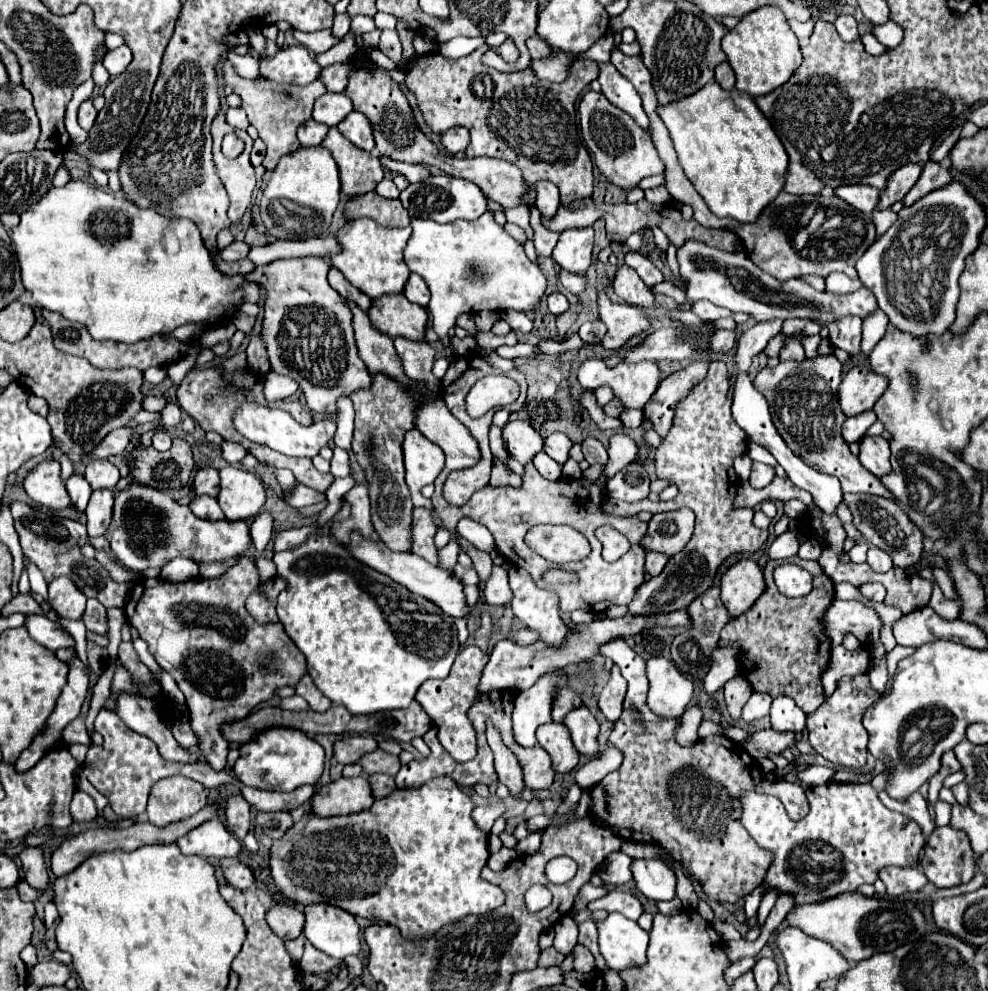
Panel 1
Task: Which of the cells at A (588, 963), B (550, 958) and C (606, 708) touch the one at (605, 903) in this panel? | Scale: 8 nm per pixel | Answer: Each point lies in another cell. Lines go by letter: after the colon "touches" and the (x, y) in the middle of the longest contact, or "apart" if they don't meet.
A: apart
B: apart
C: apart

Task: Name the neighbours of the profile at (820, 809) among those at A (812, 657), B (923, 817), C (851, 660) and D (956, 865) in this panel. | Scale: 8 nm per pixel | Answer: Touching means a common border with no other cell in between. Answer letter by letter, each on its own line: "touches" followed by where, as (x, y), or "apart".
A: apart
B: touches (902, 814)
C: apart
D: touches (921, 850)

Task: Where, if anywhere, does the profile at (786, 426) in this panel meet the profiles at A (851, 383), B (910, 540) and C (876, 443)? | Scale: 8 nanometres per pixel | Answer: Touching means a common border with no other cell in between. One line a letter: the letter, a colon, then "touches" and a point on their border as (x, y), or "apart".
A: touches (838, 398)
B: touches (872, 494)
C: touches (867, 468)

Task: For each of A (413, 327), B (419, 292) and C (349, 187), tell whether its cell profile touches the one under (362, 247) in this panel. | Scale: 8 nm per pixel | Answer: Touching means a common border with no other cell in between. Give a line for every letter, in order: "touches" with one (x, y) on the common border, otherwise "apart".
A: touches (387, 294)
B: touches (406, 282)
C: apart

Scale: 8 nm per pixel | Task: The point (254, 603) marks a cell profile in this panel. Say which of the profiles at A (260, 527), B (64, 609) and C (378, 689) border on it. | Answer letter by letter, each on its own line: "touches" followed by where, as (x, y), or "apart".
A: apart
B: apart
C: touches (279, 594)

